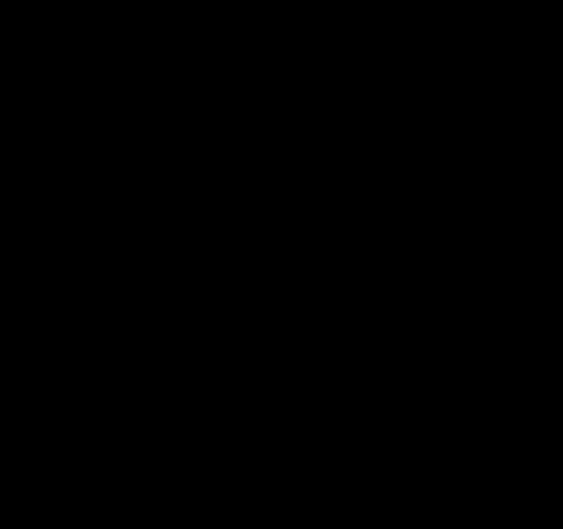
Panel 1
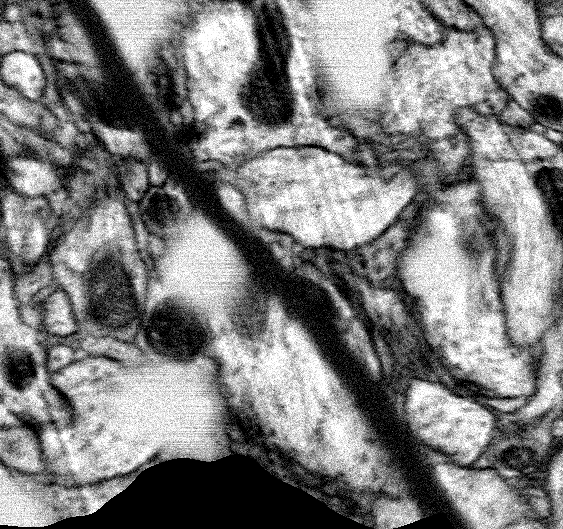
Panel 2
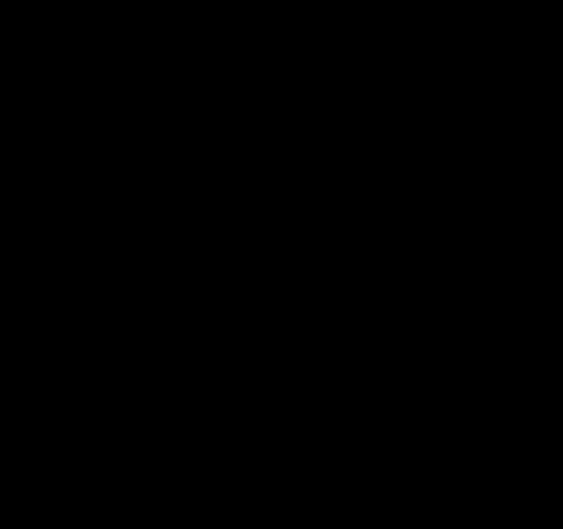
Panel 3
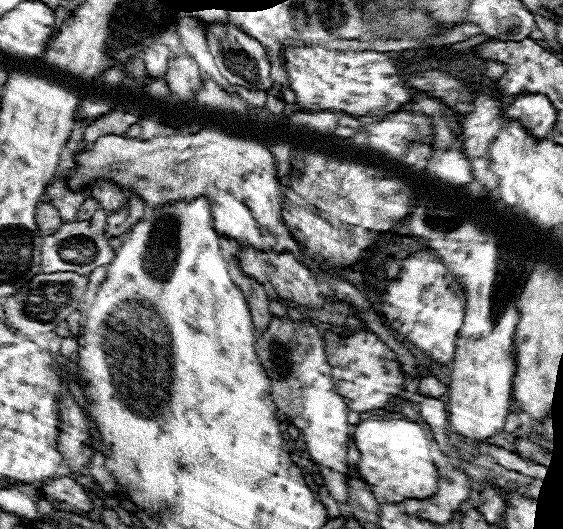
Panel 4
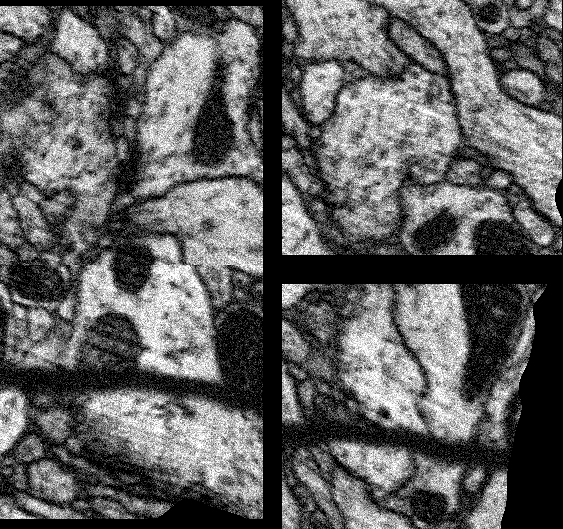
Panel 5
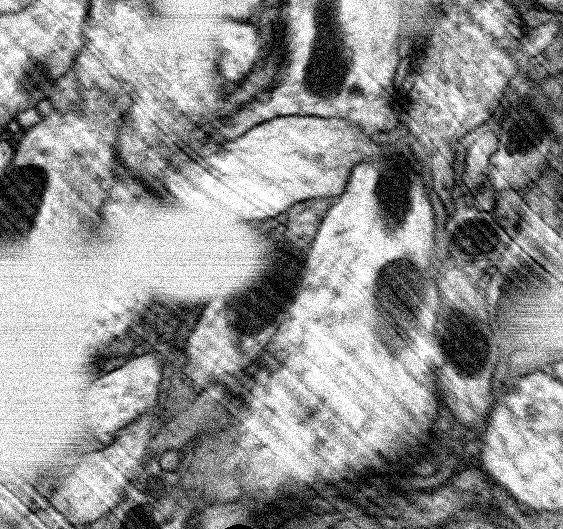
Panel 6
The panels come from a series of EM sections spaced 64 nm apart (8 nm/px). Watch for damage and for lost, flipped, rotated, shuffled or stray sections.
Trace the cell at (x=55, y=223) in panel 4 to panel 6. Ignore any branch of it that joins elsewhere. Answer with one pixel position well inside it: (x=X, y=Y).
(x=508, y=210)

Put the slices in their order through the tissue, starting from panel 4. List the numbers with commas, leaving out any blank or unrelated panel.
4, 5, 6, 2

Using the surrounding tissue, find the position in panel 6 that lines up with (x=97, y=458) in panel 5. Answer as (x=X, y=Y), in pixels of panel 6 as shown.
(x=396, y=480)

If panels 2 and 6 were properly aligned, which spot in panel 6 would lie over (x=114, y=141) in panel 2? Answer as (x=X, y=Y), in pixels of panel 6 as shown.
(x=530, y=167)

